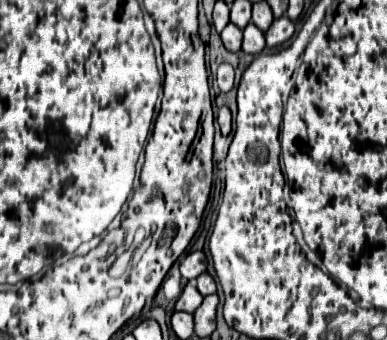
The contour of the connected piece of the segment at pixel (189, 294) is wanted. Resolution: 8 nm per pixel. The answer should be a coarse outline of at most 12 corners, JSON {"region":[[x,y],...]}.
{"region":[[196,280],[184,284],[174,308],[194,312],[202,304]]}

